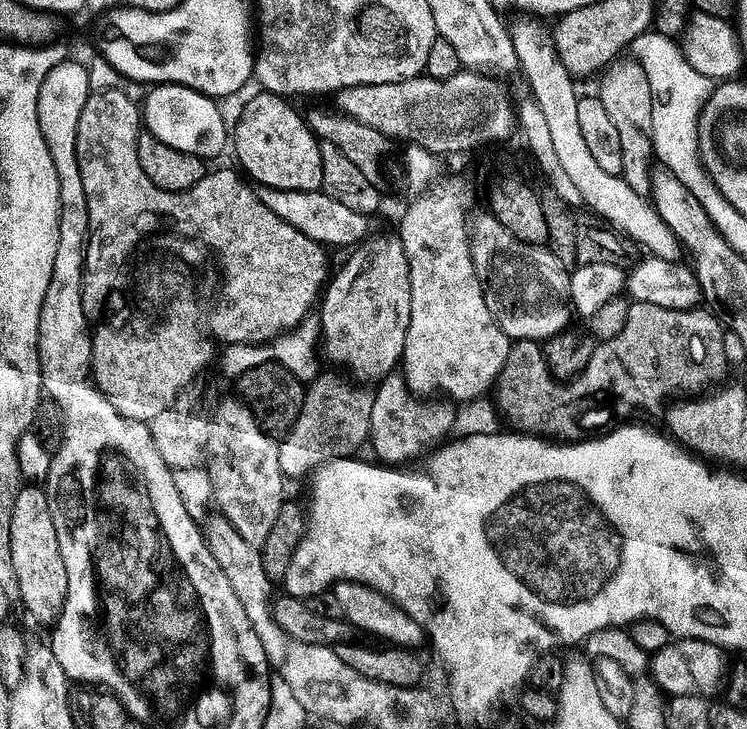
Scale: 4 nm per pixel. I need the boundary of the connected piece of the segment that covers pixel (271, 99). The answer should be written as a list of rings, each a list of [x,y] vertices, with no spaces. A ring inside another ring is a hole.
[[[261,91],[259,95],[245,106],[240,121],[234,124],[234,148],[236,144],[236,156],[241,164],[239,167],[249,181],[255,182],[264,190],[321,191],[324,186],[321,141],[308,129],[307,119],[303,115],[299,116],[288,105],[291,103],[285,97],[266,91]]]

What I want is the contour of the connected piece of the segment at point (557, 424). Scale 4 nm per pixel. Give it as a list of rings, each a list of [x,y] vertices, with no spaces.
[[[631,303],[622,334],[618,338],[597,343],[594,358],[590,358],[590,366],[586,366],[580,376],[567,382],[561,382],[552,376],[539,343],[533,340],[515,341],[506,358],[504,369],[495,382],[494,403],[501,417],[517,428],[517,433],[535,434],[540,438],[564,442],[569,439],[568,432],[600,428],[603,424],[610,423],[612,416],[632,416],[635,412],[661,413],[671,396],[680,398],[685,394],[707,393],[725,383],[724,375],[730,371],[730,365],[726,358],[725,325],[719,315],[711,316],[704,311],[703,307],[666,310],[653,304]]]

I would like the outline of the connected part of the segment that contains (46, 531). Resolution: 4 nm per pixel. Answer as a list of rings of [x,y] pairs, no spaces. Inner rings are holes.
[[[36,486],[25,487],[13,508],[12,558],[18,588],[22,590],[29,612],[38,623],[55,625],[61,619],[67,602],[67,572],[59,546],[58,523],[36,524],[48,504],[47,498],[39,490]]]

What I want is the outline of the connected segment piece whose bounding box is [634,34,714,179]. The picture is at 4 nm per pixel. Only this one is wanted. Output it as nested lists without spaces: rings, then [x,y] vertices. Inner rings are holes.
[[[652,34],[643,36],[637,40],[634,45],[634,53],[640,61],[639,67],[642,69],[644,77],[652,88],[652,130],[654,137],[654,154],[660,160],[663,167],[667,168],[678,179],[684,177],[684,172],[688,176],[696,176],[696,167],[702,163],[702,117],[704,107],[708,105],[708,99],[711,98],[714,91],[714,81],[703,74],[698,74],[693,66],[684,57],[681,52],[681,45],[675,39],[664,36],[655,36]]]

